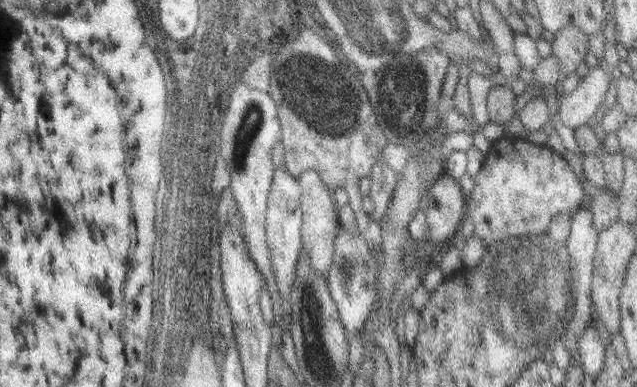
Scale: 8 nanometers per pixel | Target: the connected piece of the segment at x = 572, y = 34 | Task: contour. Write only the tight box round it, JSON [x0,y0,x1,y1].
[551,25,587,82]

